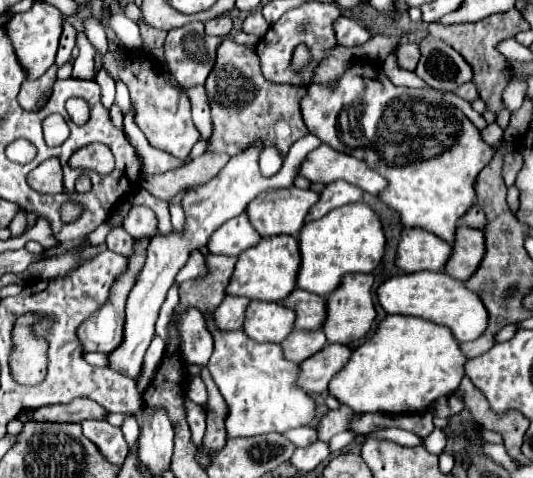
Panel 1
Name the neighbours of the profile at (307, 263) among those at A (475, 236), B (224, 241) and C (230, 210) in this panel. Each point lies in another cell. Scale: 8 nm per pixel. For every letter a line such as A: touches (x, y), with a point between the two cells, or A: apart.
A: apart
B: apart
C: apart

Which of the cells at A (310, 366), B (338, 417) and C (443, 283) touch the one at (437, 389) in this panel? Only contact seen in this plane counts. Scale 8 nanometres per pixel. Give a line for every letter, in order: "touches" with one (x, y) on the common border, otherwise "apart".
A: touches (339, 370)
B: touches (348, 406)
C: touches (429, 321)

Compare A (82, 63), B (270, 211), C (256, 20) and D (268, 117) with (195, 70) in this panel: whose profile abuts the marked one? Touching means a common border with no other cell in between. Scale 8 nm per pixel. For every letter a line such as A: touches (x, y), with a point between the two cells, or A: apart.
A: apart
B: apart
C: apart
D: touches (214, 60)

